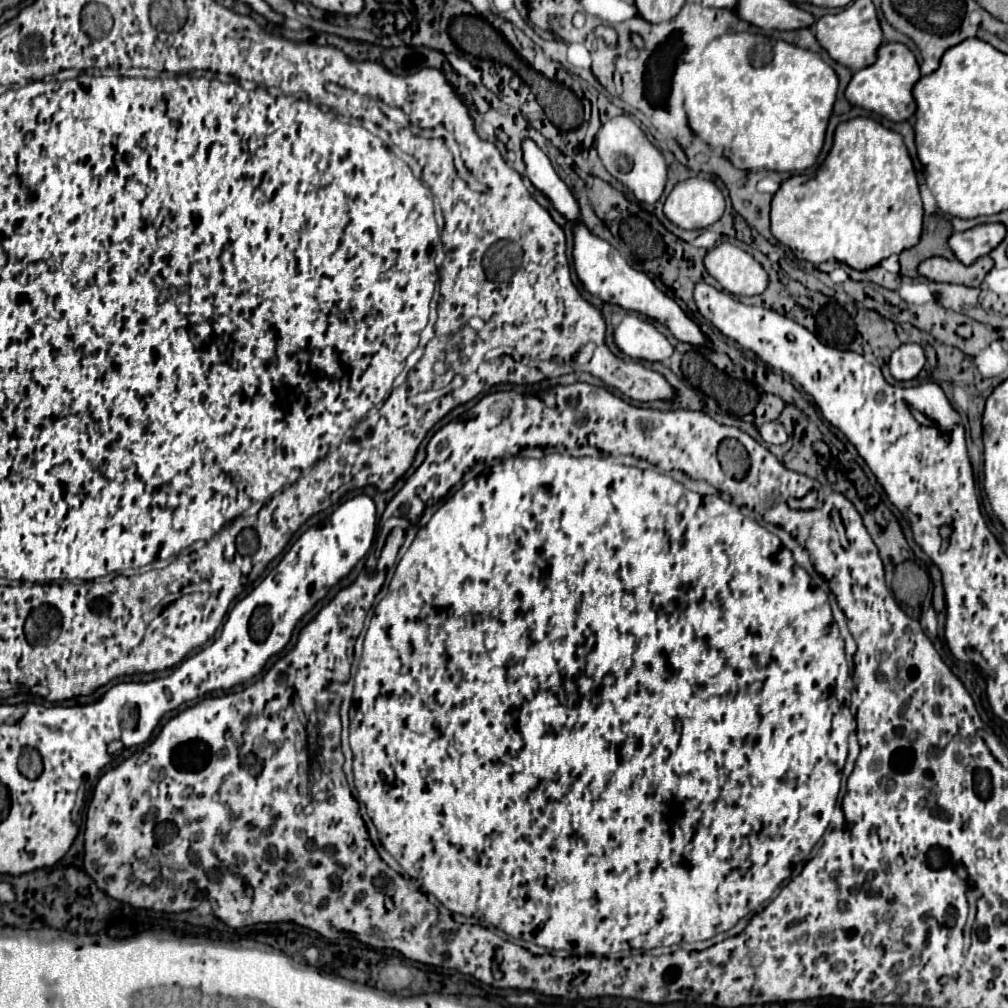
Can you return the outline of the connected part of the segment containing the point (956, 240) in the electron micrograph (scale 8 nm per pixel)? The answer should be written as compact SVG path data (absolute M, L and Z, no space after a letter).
M989 223L977 225L963 233L953 233L949 239L949 247L953 249L955 257L963 265L975 263L979 257L991 253L1003 239L1005 239L1003 223Z

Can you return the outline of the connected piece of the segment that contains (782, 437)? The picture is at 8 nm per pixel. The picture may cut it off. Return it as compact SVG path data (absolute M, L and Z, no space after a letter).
M773 421L773 423L763 423L759 427L759 435L765 443L771 443L771 445L783 445L787 441L787 433L783 429L781 423Z

